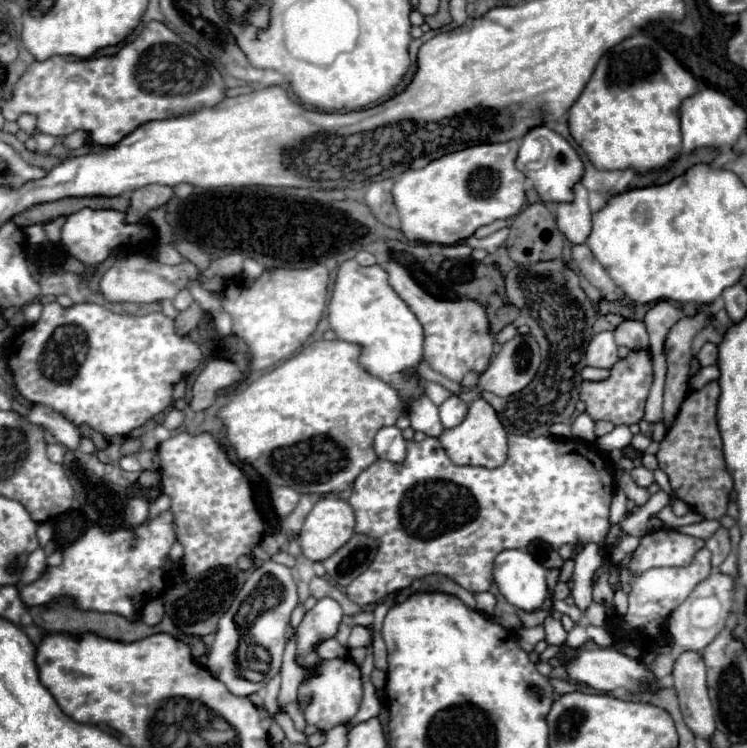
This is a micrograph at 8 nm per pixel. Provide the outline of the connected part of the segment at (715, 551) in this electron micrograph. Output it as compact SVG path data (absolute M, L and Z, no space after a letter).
M721 527L713 537L709 537L709 539L705 541L705 545L707 545L707 549L709 549L709 551L711 551L711 555L713 555L711 563L713 563L713 569L717 571L717 569L719 569L719 565L725 561L725 557L731 553L731 539L729 539L729 531L727 531L725 527Z

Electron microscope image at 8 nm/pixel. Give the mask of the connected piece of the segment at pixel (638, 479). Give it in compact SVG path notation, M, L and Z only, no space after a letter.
M635 467L629 471L629 475L633 477L633 481L641 487L649 487L653 483L653 471L645 469L645 467Z

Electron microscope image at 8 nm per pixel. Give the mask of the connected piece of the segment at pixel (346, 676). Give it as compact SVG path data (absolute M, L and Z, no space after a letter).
M335 657L329 661L321 661L315 673L303 679L297 693L299 711L305 715L307 725L317 727L319 731L329 731L333 729L333 725L347 723L359 711L361 699L363 699L361 669L349 657Z

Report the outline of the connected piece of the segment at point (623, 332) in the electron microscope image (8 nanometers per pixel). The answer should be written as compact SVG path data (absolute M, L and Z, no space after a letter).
M623 319L615 327L615 341L617 345L625 345L629 349L645 349L649 347L649 337L643 321L637 319Z

